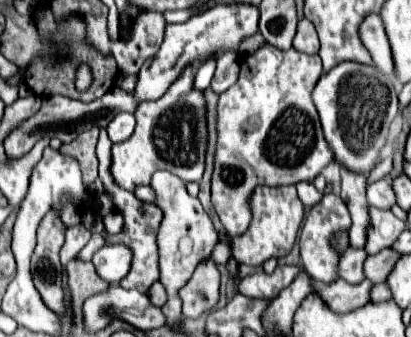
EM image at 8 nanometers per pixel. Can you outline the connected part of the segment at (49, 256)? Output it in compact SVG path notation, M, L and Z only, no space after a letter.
M50 210L38 226L38 246L32 254L32 278L44 304L56 314L64 312L62 294L62 266L58 252L64 244L66 226L58 210Z

